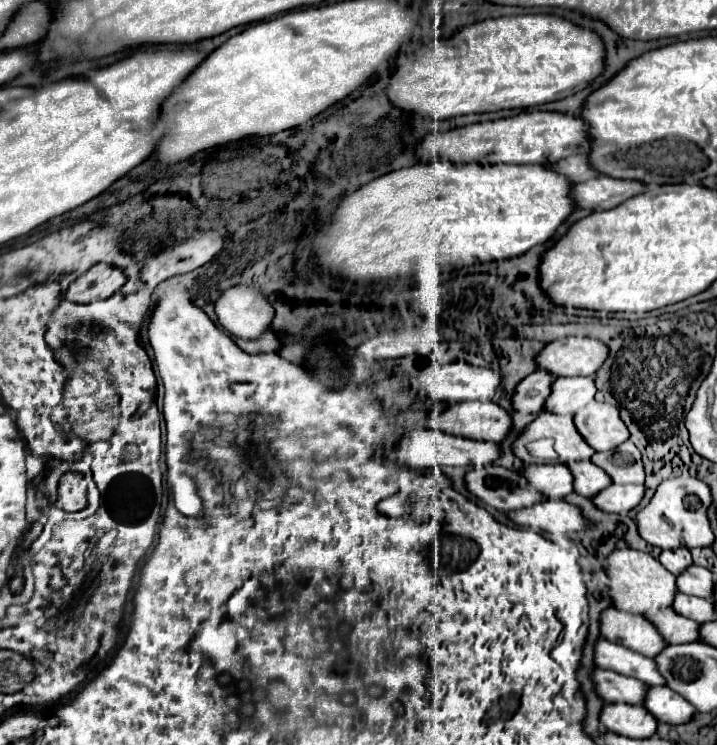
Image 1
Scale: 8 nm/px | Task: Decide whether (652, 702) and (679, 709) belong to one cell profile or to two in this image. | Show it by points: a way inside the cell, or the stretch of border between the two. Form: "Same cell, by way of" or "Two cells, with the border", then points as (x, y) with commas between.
Same cell, by way of (659, 708)

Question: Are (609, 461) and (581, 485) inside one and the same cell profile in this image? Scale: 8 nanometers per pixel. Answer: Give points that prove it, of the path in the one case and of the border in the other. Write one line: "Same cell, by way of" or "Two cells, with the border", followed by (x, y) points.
Two cells, with the border (591, 459), (591, 462), (593, 462), (593, 464), (596, 464), (599, 468), (602, 468), (602, 471), (606, 472), (606, 475), (609, 476), (612, 483)

